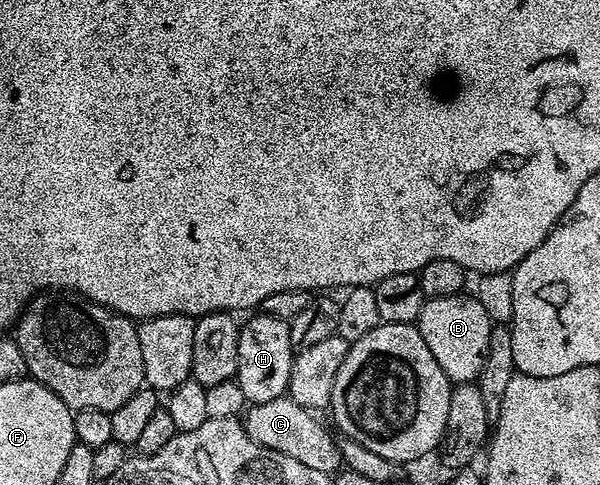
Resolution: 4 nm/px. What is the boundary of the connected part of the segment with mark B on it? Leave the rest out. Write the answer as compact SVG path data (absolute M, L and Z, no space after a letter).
M462 293L451 297L426 299L415 326L419 329L423 341L427 341L431 357L439 361L439 369L447 373L449 380L454 384L471 383L476 380L478 373L483 369L487 345L491 341L494 328L487 309L479 305L476 297Z

